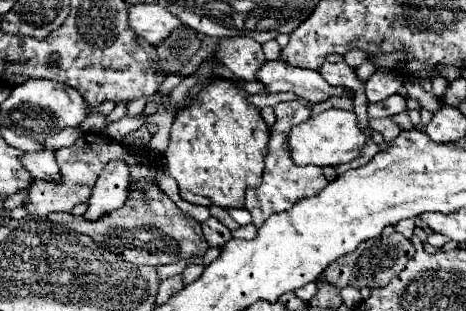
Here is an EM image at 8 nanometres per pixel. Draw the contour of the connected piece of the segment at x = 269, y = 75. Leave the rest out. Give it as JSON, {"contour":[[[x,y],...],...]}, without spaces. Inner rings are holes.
{"contour":[[[272,60],[262,64],[256,72],[256,80],[264,84],[266,92],[294,92],[300,98],[306,98],[310,104],[326,102],[332,96],[348,96],[350,90],[336,88],[326,84],[316,70],[296,68],[286,64],[284,60]]]}

